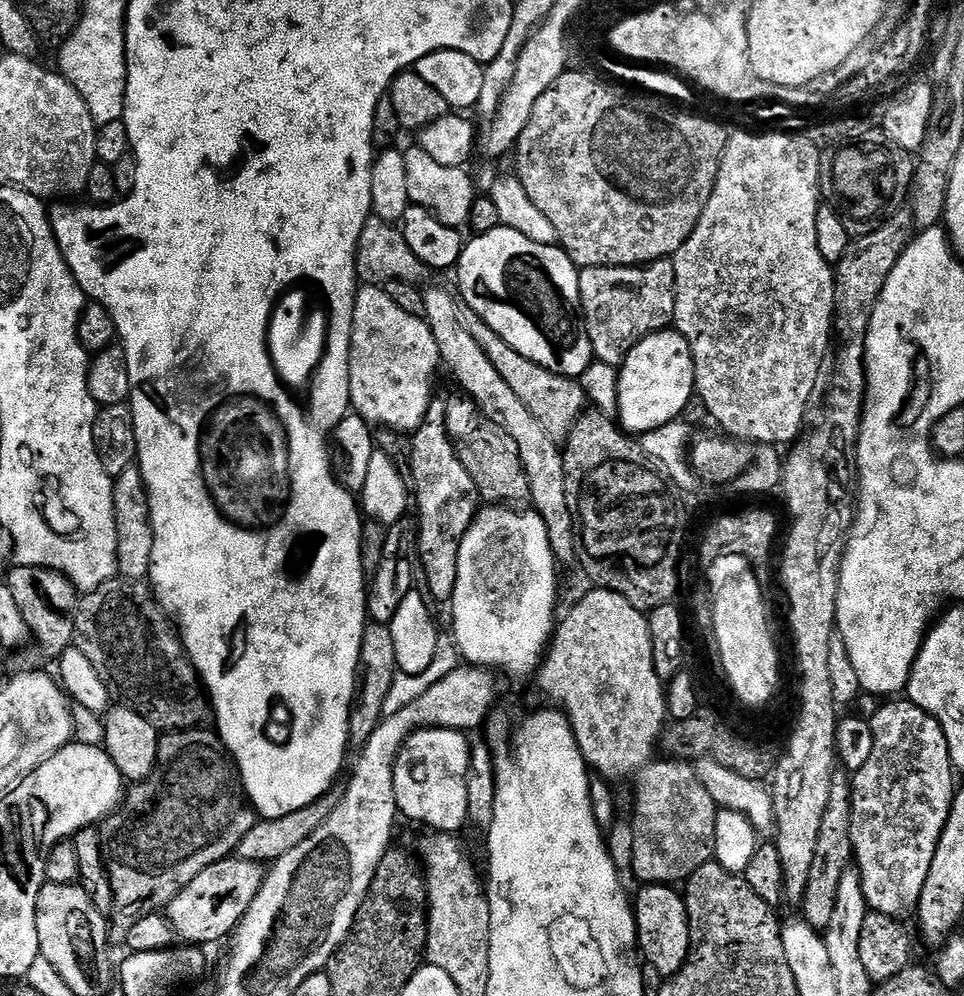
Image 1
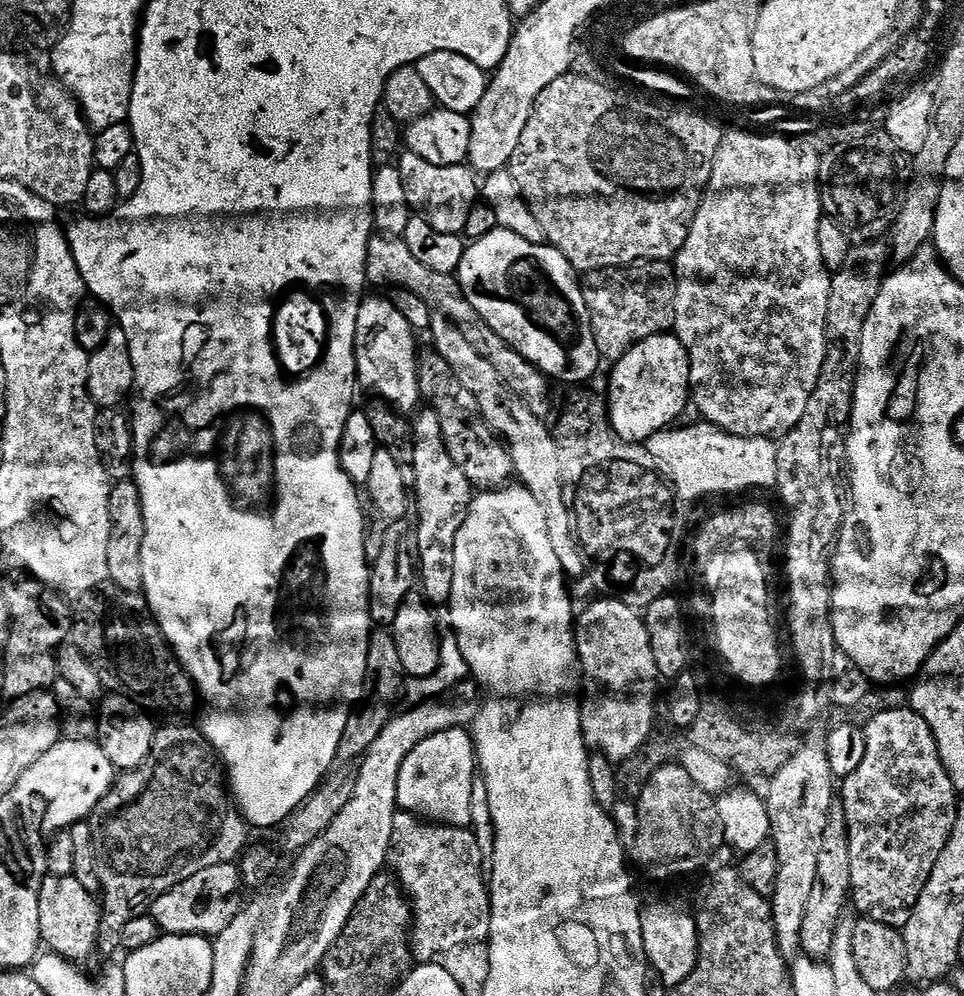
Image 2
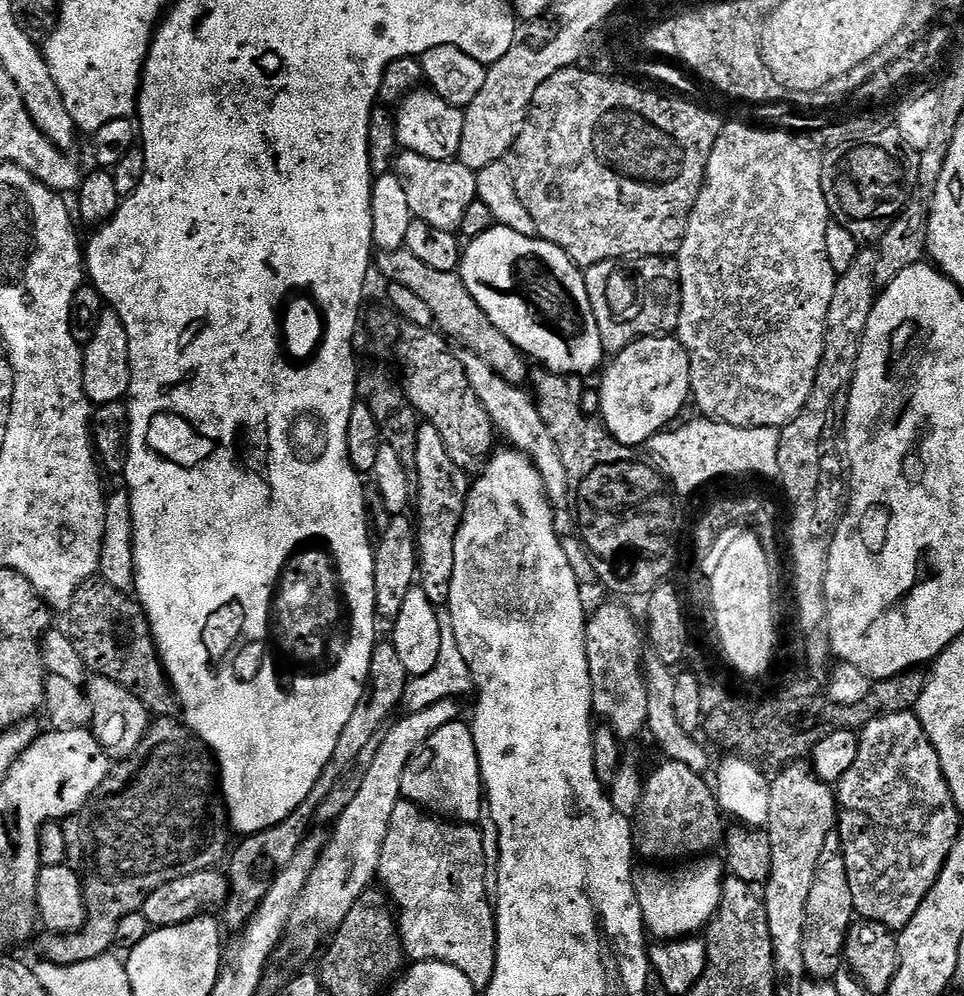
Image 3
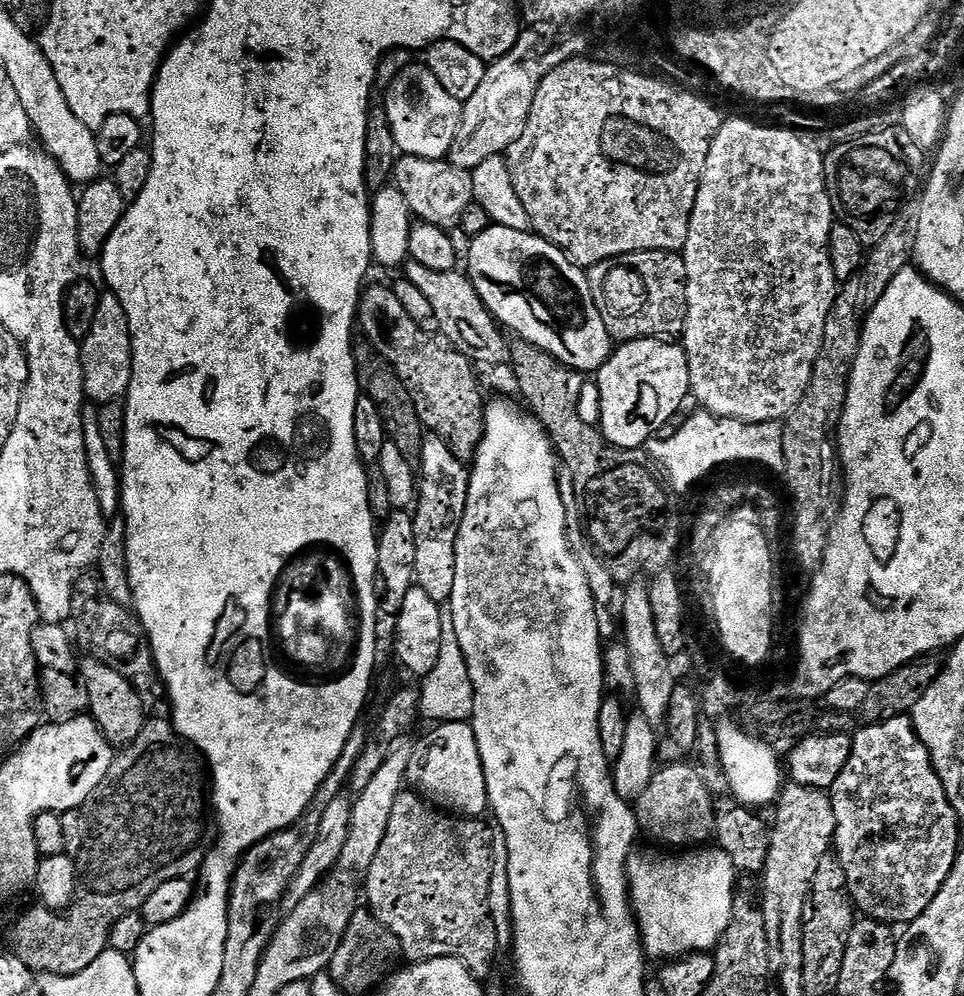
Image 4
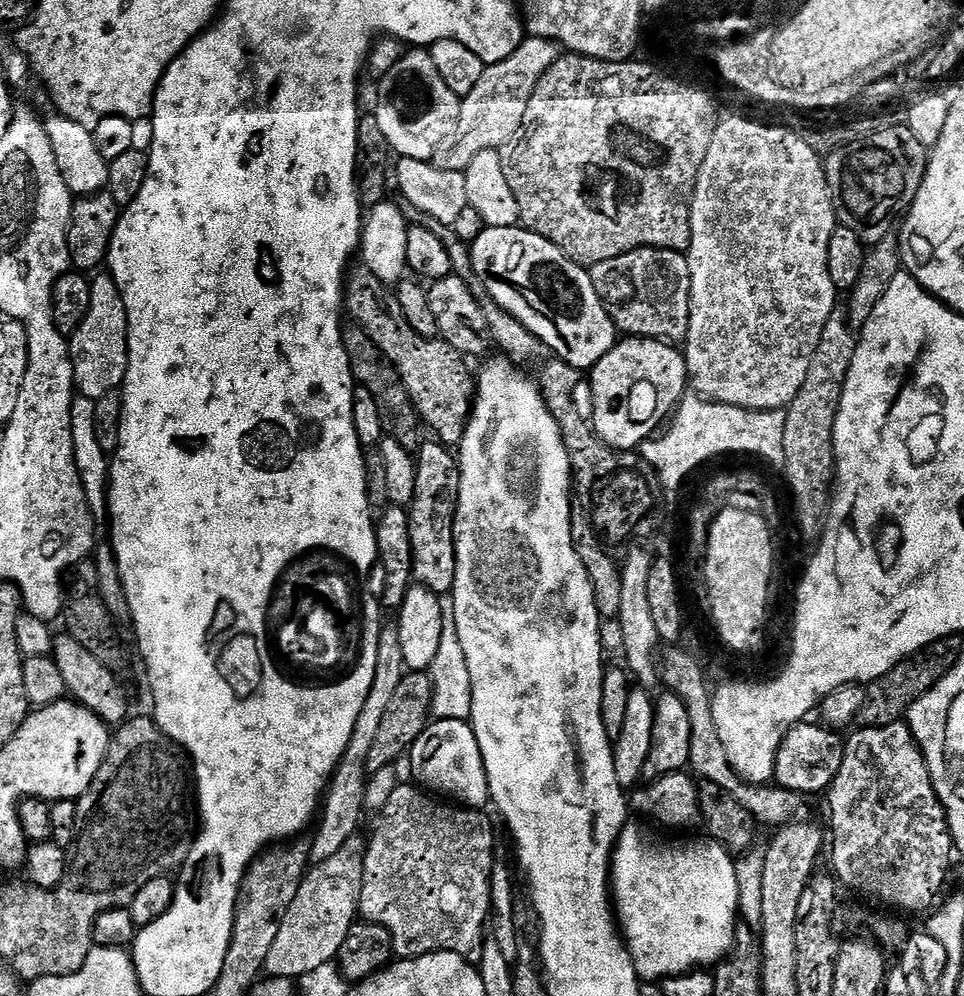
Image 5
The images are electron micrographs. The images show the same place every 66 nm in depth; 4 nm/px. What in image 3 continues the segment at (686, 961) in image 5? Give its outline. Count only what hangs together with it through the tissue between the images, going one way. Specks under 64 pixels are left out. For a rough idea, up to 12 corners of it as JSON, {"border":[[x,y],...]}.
{"border":[[716,858],[635,873],[657,941],[707,929],[726,868]]}

